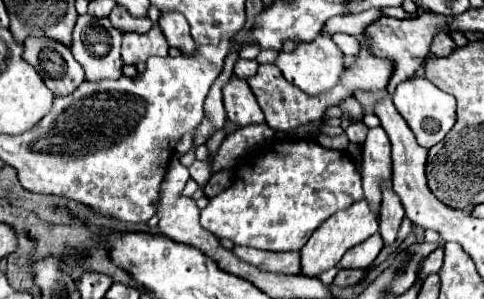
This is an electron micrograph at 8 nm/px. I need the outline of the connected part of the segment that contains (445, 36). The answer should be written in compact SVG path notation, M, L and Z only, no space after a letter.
M437 33L437 35L433 37L431 51L429 51L427 59L429 59L429 57L435 57L435 55L437 55L437 57L445 57L445 55L449 55L455 47L457 47L457 45L453 43L453 39L451 39L449 33Z

